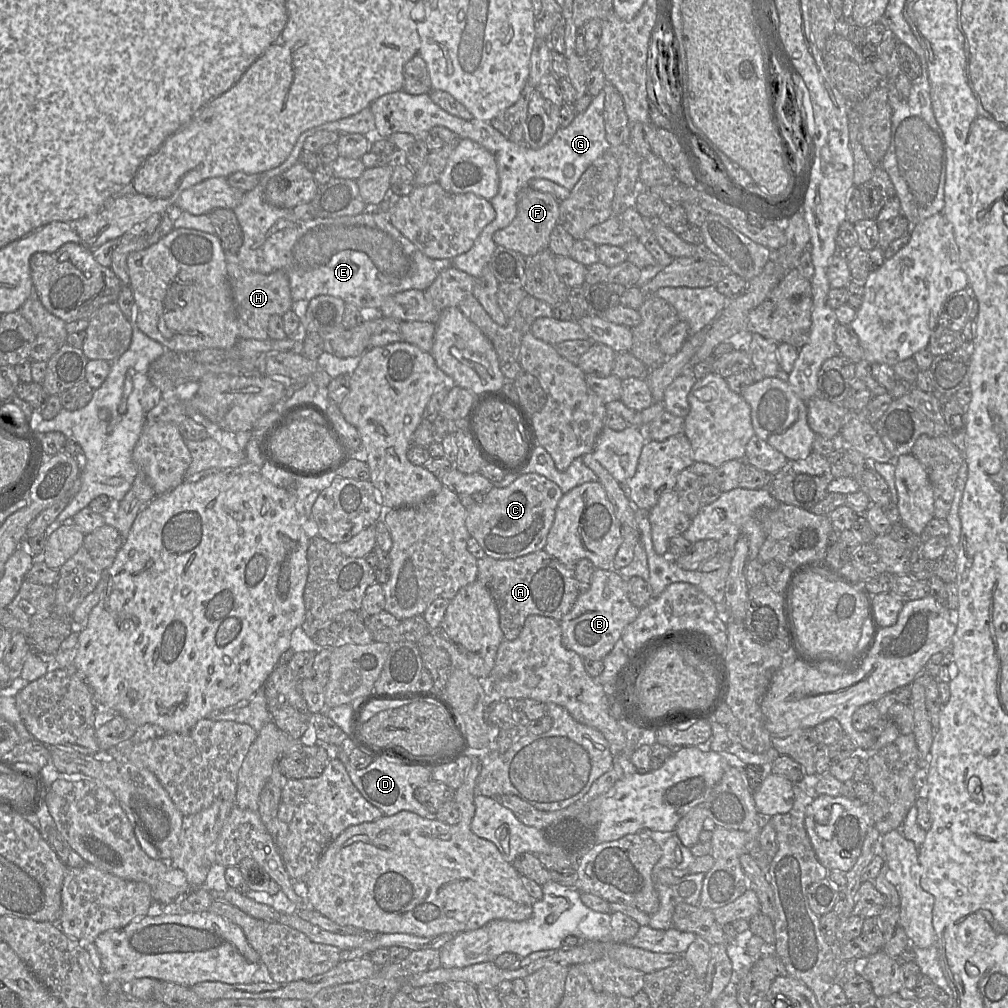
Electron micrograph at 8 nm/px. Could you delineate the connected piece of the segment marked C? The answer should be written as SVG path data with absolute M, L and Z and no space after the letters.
M536 473L523 474L507 487L493 487L482 503L467 507L466 527L486 555L495 559L515 559L543 550L562 496L555 482Z

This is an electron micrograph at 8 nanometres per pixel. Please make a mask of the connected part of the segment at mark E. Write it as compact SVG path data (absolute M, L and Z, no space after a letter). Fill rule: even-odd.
M366 107L350 117L315 126L299 136L289 157L282 164L258 174L259 183L257 186L246 192L242 201L232 209L243 233L243 244L236 254L243 268L261 274L270 274L278 270L285 272L289 278L293 302L310 301L320 295L329 295L355 305L367 315L369 311L379 311L384 299L390 295L407 290L424 292L443 270L452 267L451 259L432 259L425 256L391 224L389 217L381 216L373 210L366 210L362 214L354 216L314 218L304 221L297 218L292 209L278 208L265 201L264 193L269 181L291 168L298 161L304 150L304 142L308 137L324 130L376 137L375 129L375 119L370 107Z

